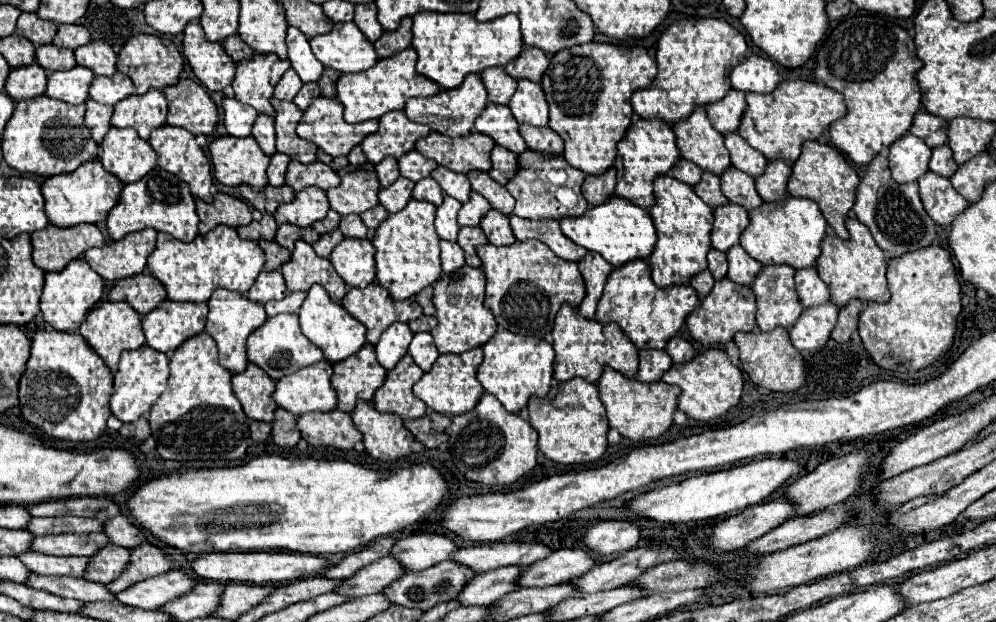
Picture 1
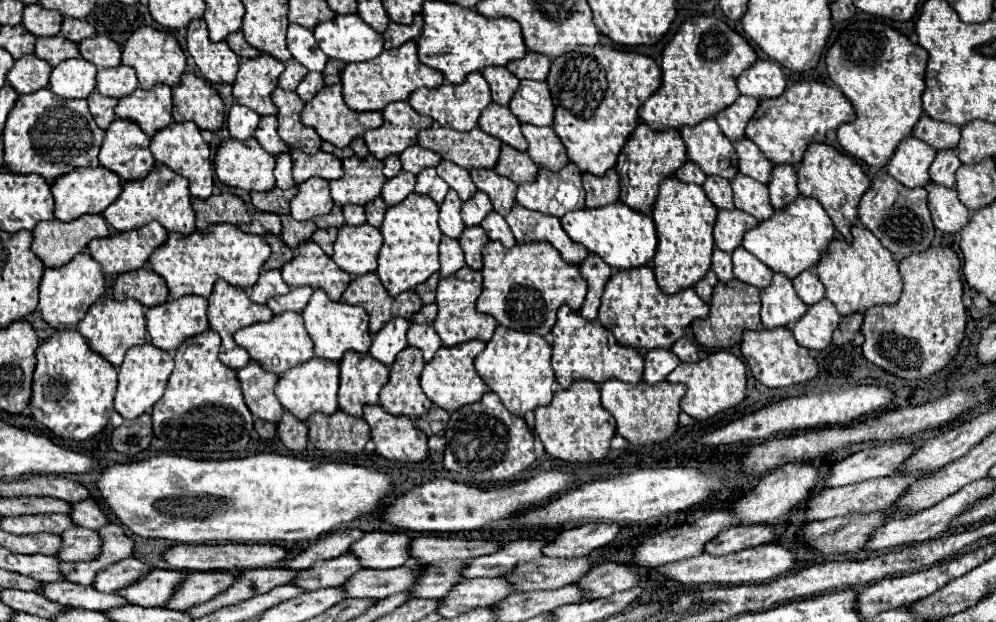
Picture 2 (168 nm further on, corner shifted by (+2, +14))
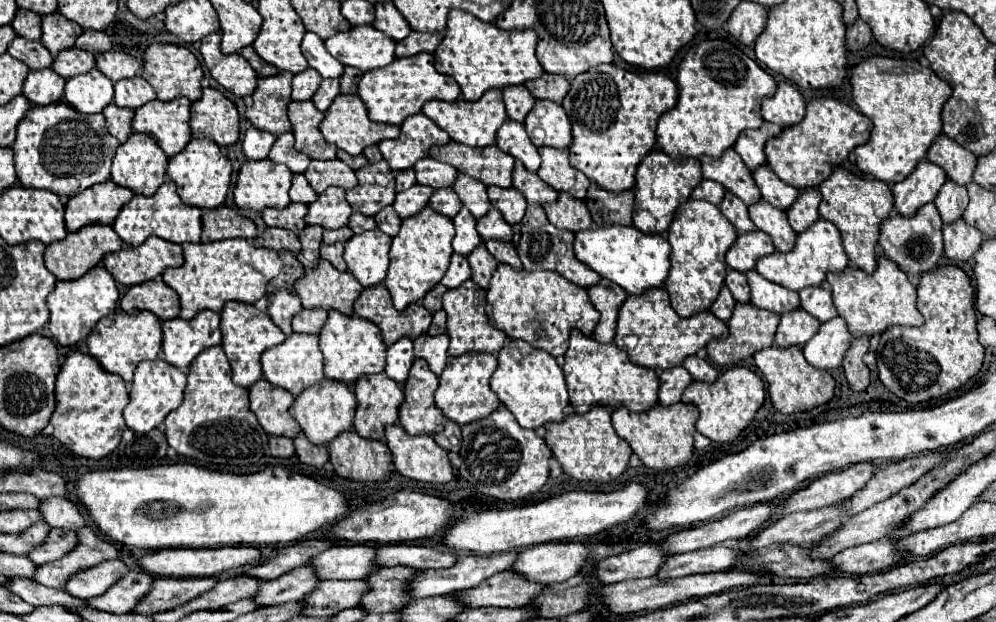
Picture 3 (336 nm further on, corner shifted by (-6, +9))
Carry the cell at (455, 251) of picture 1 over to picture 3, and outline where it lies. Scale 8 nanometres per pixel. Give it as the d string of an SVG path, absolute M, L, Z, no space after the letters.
M455 255L451 257L451 265L443 277L443 285L453 289L453 287L459 287L463 281L467 281L471 277L471 267L467 263L467 257L465 255Z

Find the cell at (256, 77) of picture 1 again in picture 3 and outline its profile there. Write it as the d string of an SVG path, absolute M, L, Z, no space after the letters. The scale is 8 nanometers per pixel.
M277 73L271 77L259 77L257 89L251 95L253 105L247 109L247 119L273 135L291 131L287 117L287 105L291 101L291 73Z

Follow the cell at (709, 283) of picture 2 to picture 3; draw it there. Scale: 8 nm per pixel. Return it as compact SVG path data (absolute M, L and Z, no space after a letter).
M723 285L723 289L721 289L719 297L713 301L713 305L711 305L711 309L709 309L709 311L711 311L715 317L719 317L721 321L725 321L725 323L727 323L727 319L729 319L731 311L733 311L733 305L735 305L735 299L733 299L731 291Z

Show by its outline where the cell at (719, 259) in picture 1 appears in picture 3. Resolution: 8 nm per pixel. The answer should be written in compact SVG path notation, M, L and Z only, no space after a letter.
M729 269L729 271L727 271L725 285L729 287L729 291L731 291L731 295L735 297L735 301L743 301L743 303L749 301L749 285L747 285L745 273L735 271L735 269Z

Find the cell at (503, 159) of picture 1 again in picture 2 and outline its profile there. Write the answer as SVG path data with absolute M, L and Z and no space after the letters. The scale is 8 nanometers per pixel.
M503 144L495 172L513 180L515 184L525 184L525 182L533 182L537 178L539 166L529 158L527 152L517 152L511 146Z

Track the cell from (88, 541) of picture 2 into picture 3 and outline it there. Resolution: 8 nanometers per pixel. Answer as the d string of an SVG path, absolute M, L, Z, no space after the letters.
M51 529L49 539L45 539L45 547L37 547L37 551L31 551L29 557L33 557L33 563L45 565L55 559L61 559L63 555L71 553L77 547L77 535L73 531L65 529Z

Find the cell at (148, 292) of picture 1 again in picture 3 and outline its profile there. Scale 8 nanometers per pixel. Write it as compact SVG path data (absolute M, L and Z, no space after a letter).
M153 279L129 287L125 297L121 299L121 309L125 313L147 309L159 319L173 319L179 315L179 295L163 281Z

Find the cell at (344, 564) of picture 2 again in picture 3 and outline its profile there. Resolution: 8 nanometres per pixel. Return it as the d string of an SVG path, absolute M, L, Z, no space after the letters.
M297 567L279 579L265 581L265 587L261 589L261 595L255 595L257 603L265 605L279 605L287 601L303 601L309 593L317 589L321 579L315 573L315 567Z

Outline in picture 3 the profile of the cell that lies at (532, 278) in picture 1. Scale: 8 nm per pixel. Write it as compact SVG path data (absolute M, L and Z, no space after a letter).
M499 263L487 289L487 319L509 337L525 339L533 347L559 357L569 347L571 329L593 333L599 311L583 287L567 281L557 271L517 271L507 263Z

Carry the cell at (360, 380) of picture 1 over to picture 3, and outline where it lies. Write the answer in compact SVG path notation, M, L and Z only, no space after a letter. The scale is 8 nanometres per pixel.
M385 373L361 375L353 385L357 411L353 427L365 439L383 439L385 425L397 423L397 407L403 399L403 387Z

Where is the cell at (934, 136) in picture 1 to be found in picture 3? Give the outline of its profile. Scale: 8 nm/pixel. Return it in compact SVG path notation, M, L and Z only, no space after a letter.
M943 133L929 147L927 159L931 163L939 165L941 169L945 169L947 177L961 185L971 183L971 175L977 165L977 157L969 149L957 145L951 137L947 137Z

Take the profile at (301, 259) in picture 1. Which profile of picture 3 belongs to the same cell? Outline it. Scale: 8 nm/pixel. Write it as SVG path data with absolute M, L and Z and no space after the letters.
M325 259L295 283L295 293L305 309L337 309L345 315L353 315L353 303L361 291L361 283L349 271L339 271Z

